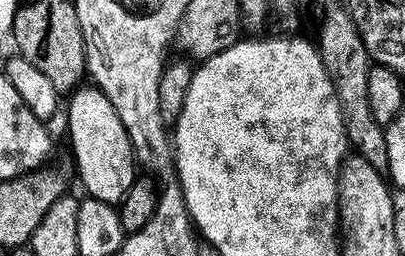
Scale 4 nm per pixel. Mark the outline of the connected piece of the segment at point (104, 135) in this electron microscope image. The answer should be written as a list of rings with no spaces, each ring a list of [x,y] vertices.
[[[94,85],[76,87],[68,99],[71,100],[65,103],[67,131],[71,134],[71,151],[75,154],[75,167],[86,194],[97,201],[118,205],[137,178],[135,153],[131,150],[125,125],[121,125],[121,117],[117,117],[117,109],[113,109],[109,97]]]

